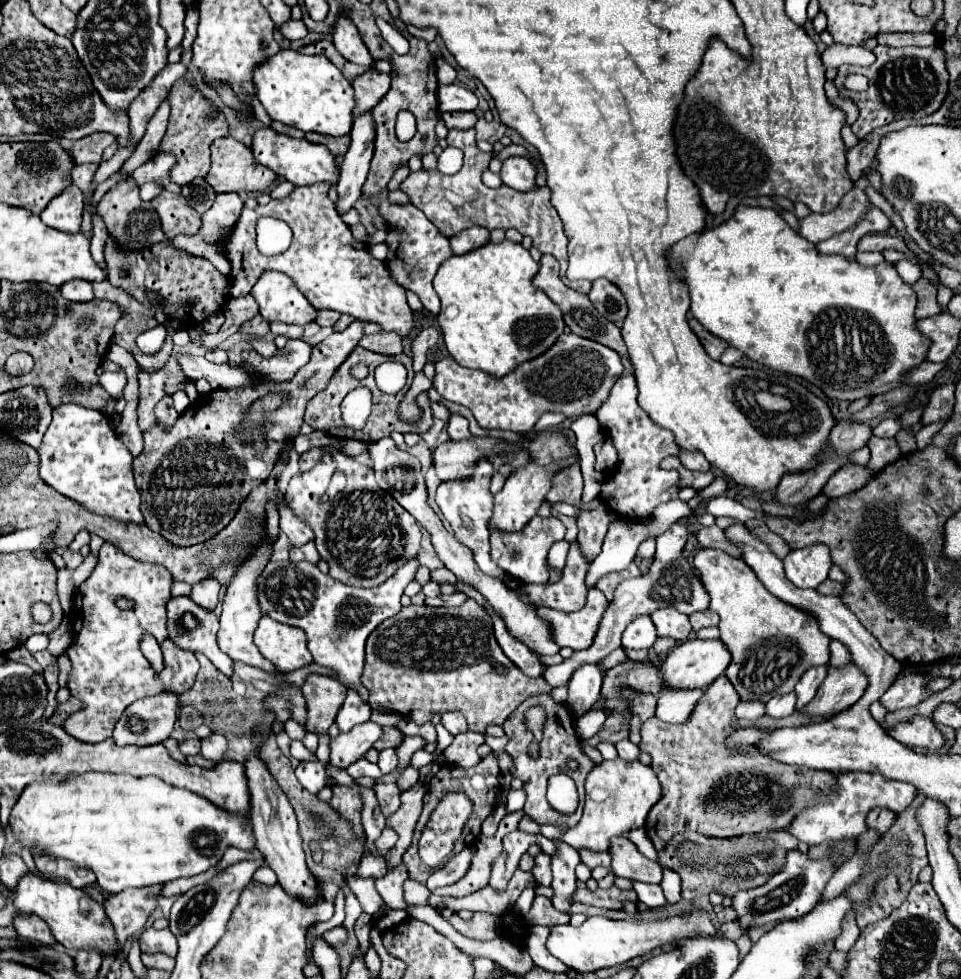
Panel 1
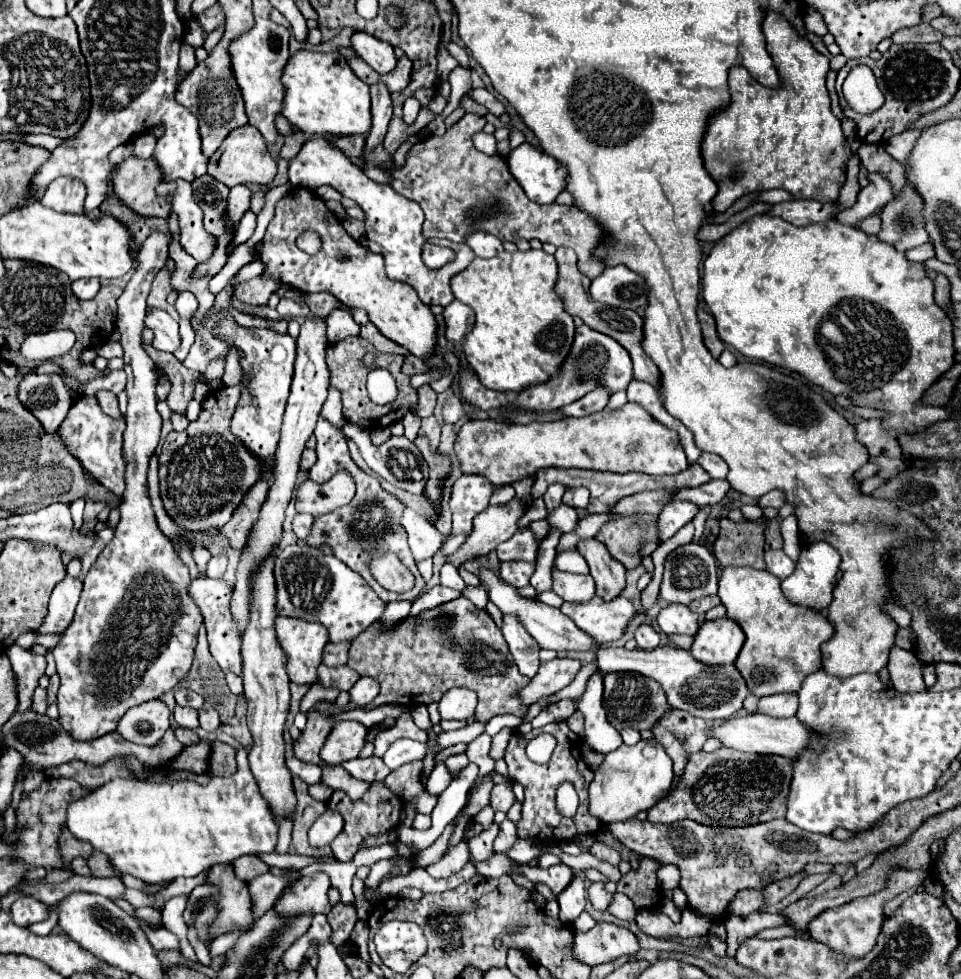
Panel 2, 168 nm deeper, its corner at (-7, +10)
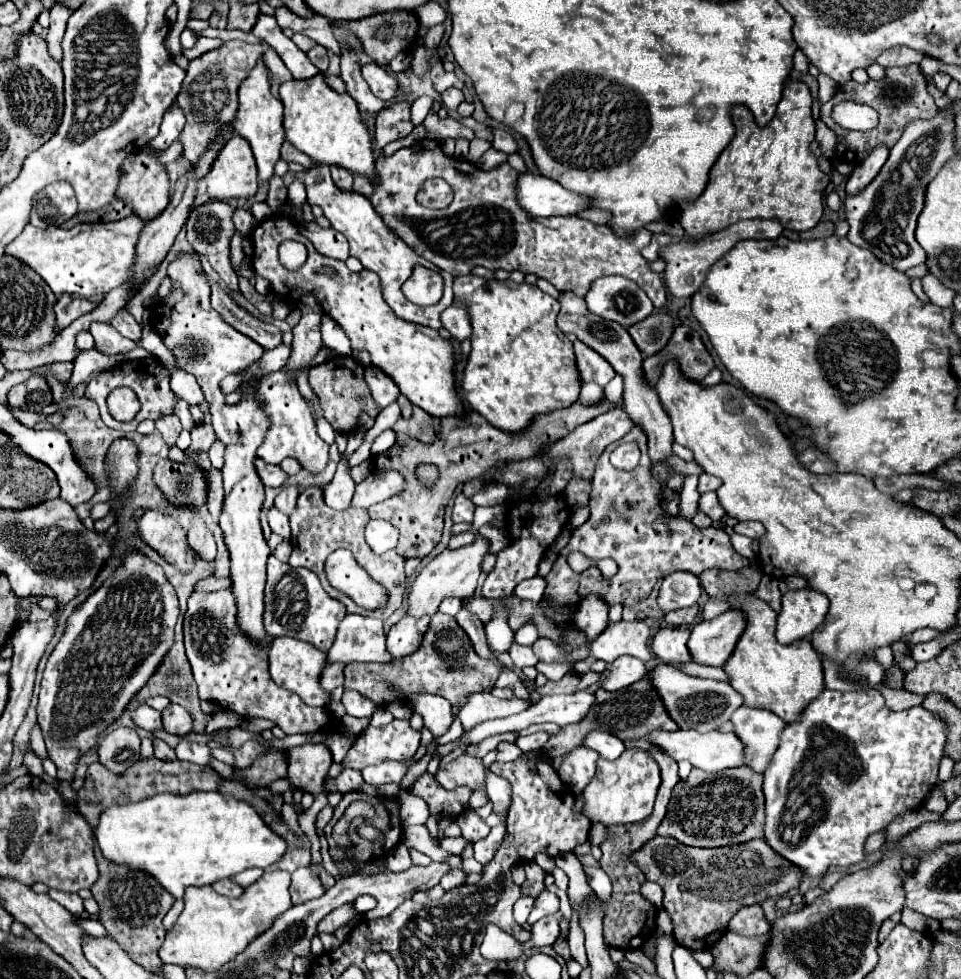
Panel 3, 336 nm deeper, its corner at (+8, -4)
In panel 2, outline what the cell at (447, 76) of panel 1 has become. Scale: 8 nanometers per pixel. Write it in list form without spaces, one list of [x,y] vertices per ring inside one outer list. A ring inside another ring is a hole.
[[[454,68],[450,72],[450,86],[452,86],[452,94],[450,100],[442,112],[442,116],[448,116],[452,110],[456,110],[462,102],[462,98],[472,90],[472,78],[470,78],[470,68]]]

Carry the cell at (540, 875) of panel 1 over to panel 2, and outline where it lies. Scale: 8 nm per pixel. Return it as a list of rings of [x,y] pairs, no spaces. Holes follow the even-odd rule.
[[[558,864],[558,866],[552,866],[548,870],[542,870],[542,868],[532,868],[532,874],[530,878],[534,882],[546,882],[552,890],[554,896],[558,896],[564,888],[568,888],[568,884],[572,882],[574,874],[572,870],[566,866],[566,864]]]

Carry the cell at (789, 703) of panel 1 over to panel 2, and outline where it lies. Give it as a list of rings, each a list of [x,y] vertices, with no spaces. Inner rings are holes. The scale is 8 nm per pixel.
[[[774,694],[760,698],[756,712],[772,718],[790,718],[796,714],[796,710],[798,710],[798,694]]]

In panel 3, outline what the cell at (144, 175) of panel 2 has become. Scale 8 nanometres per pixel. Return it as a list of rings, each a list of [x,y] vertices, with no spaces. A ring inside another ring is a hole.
[[[141,150],[129,154],[129,158],[125,158],[121,166],[121,178],[119,178],[115,196],[121,200],[127,200],[133,206],[133,212],[137,214],[137,218],[141,218],[143,222],[157,218],[157,214],[161,214],[161,210],[165,210],[165,206],[169,204],[169,178],[167,178],[165,166]]]

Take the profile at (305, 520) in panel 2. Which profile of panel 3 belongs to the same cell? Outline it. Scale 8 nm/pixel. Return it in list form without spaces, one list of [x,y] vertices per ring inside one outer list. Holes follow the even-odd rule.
[[[271,508],[269,512],[269,526],[275,534],[279,534],[283,540],[291,538],[291,530],[289,530],[289,518],[285,514],[281,514],[277,508]]]

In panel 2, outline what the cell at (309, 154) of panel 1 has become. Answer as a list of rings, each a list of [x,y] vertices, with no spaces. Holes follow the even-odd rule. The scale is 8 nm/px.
[[[314,138],[306,142],[300,148],[298,156],[290,160],[290,184],[296,188],[318,188],[322,184],[328,184],[328,186],[334,186],[344,198],[354,200],[364,210],[364,216],[366,216],[364,218],[366,238],[380,244],[382,248],[388,278],[410,284],[426,306],[434,306],[434,304],[448,306],[450,300],[454,300],[454,294],[450,290],[450,278],[466,270],[466,266],[474,260],[476,254],[466,244],[452,244],[448,240],[442,240],[440,242],[442,246],[448,246],[456,252],[456,260],[446,264],[440,270],[428,270],[420,258],[422,244],[424,244],[424,238],[422,238],[424,212],[416,202],[392,192],[388,184],[378,184],[370,180],[358,166],[354,166],[342,154],[342,150],[334,148],[328,140],[322,140],[322,138]]]

